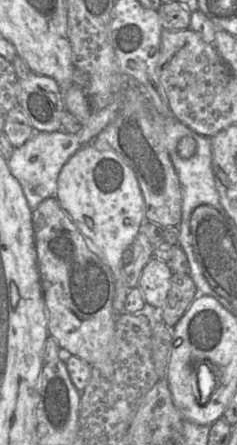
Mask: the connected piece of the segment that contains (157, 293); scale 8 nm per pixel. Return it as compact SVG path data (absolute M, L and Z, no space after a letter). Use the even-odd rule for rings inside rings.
M152 257L144 266L137 287L146 304L162 308L171 286L172 271L166 262Z

